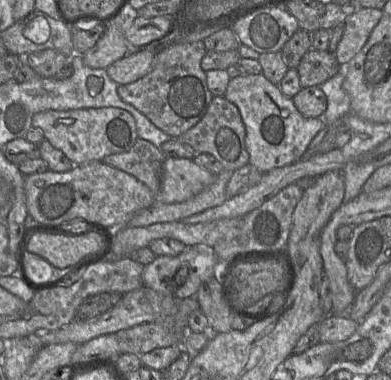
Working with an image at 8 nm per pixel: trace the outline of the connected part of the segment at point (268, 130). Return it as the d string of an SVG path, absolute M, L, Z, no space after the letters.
M262 73L231 78L224 97L237 107L245 126L248 164L261 172L281 168L304 158L310 142L325 126L323 118L303 116L292 98L285 96L279 85L271 83Z

